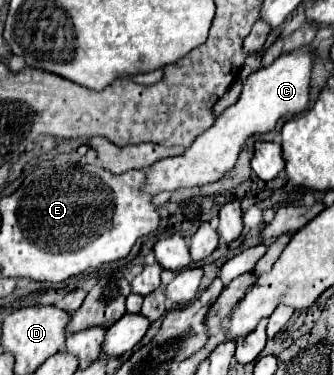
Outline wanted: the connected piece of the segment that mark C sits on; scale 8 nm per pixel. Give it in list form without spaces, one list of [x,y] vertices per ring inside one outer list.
[[[307,48],[295,50],[291,54],[285,54],[277,58],[271,66],[261,68],[253,72],[243,86],[243,94],[237,104],[225,108],[217,122],[205,130],[201,136],[193,140],[193,144],[179,156],[165,158],[161,162],[155,162],[145,172],[147,182],[141,188],[145,194],[159,194],[165,190],[179,190],[179,188],[191,188],[191,186],[205,186],[209,182],[219,180],[225,172],[229,172],[239,156],[241,146],[245,140],[253,134],[265,134],[275,128],[279,118],[291,118],[299,112],[303,112],[309,104],[309,78],[311,78],[311,66],[313,66],[315,54],[311,54]]]

